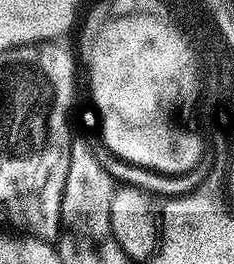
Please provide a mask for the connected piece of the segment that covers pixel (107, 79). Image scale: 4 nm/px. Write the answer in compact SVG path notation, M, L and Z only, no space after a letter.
M120 16L119 23L110 24L106 32L96 32L94 45L90 48L90 92L102 119L102 140L107 149L141 168L151 168L157 172L177 174L187 172L203 163L204 156L198 149L198 140L173 131L168 122L172 105L180 94L188 90L189 59L188 49L182 48L181 41L175 38L163 24L154 24L152 16Z

